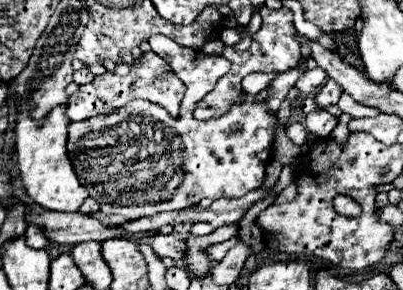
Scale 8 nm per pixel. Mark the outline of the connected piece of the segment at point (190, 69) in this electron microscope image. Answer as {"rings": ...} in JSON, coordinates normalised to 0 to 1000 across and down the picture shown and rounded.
{"rings":[[[409,121],[375,128],[375,169],[404,203],[414,203],[429,252],[449,266],[449,279],[464,300],[439,403],[419,397],[404,369],[385,355],[340,341],[320,348],[285,390],[236,397],[226,410],[171,431],[171,486],[166,486],[171,548],[201,638],[211,638],[221,672],[246,700],[251,728],[266,741],[290,734],[305,741],[315,762],[335,762],[355,748],[380,748],[385,734],[479,714],[509,679],[529,693],[548,679],[598,679],[613,659],[648,645],[658,617],[658,576],[672,548],[672,500],[687,459],[687,397],[663,376],[667,300],[658,300],[638,328],[603,321],[603,348],[583,355],[558,397],[538,410],[489,417],[479,403],[484,362],[568,245],[573,217],[553,193],[519,193],[484,169],[464,169]]]}

